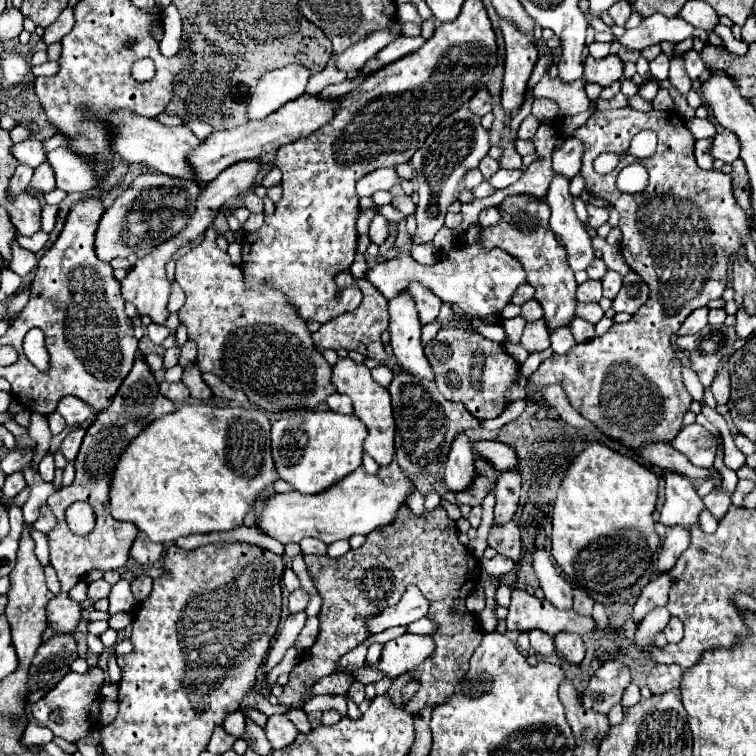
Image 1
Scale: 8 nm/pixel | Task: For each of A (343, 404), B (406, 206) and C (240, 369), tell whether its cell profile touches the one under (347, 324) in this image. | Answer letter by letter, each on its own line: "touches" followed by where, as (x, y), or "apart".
A: apart
B: apart
C: touches (313, 344)

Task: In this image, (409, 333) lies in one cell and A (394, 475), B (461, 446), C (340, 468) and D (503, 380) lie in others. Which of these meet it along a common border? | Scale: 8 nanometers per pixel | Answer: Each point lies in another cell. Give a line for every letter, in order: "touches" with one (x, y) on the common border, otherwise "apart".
A: apart
B: apart
C: apart
D: touches (428, 362)

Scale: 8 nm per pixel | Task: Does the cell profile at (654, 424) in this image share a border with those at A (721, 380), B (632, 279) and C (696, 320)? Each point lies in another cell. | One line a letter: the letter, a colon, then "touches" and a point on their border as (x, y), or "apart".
A: apart
B: touches (647, 287)
C: touches (688, 315)

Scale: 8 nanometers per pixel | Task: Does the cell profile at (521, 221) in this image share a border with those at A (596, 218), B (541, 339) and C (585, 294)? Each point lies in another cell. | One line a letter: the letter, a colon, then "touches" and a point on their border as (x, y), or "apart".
A: apart
B: touches (546, 324)
C: touches (576, 293)

